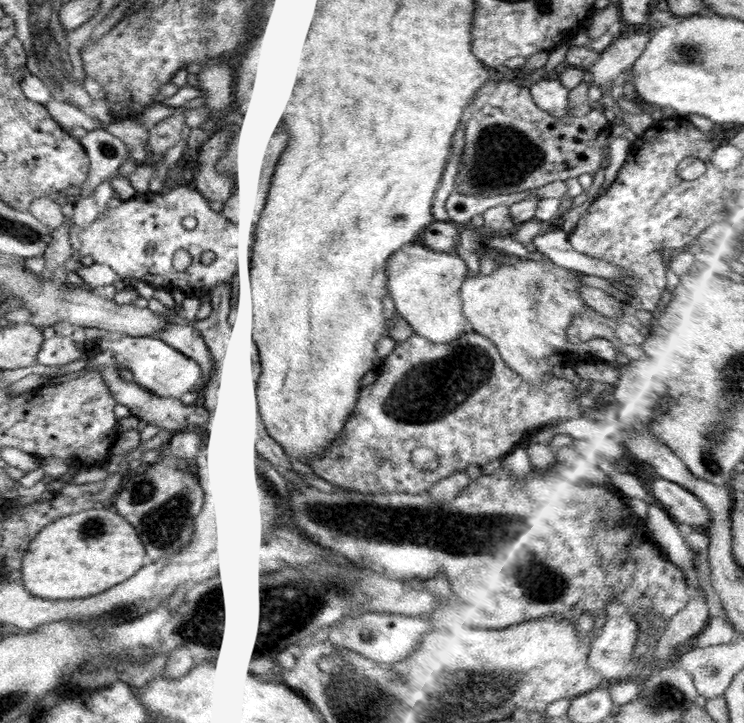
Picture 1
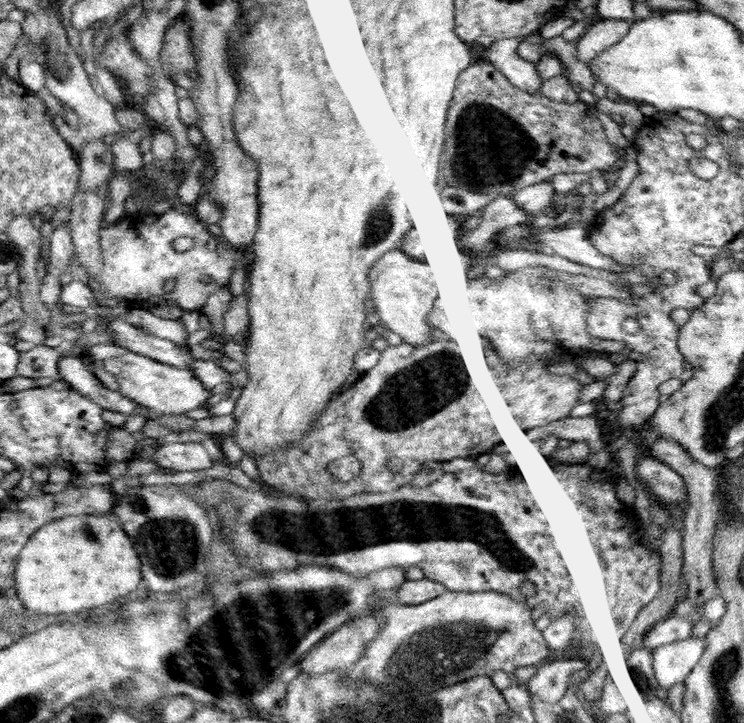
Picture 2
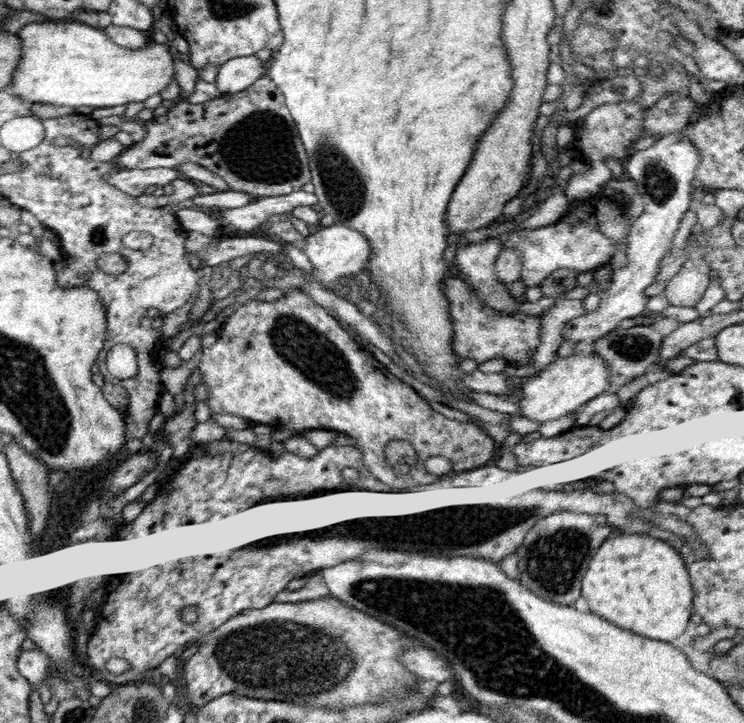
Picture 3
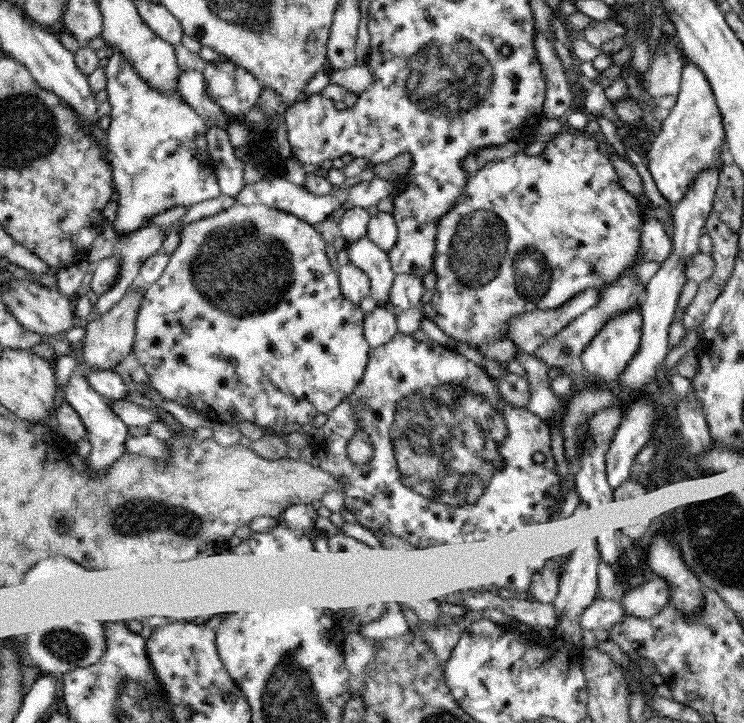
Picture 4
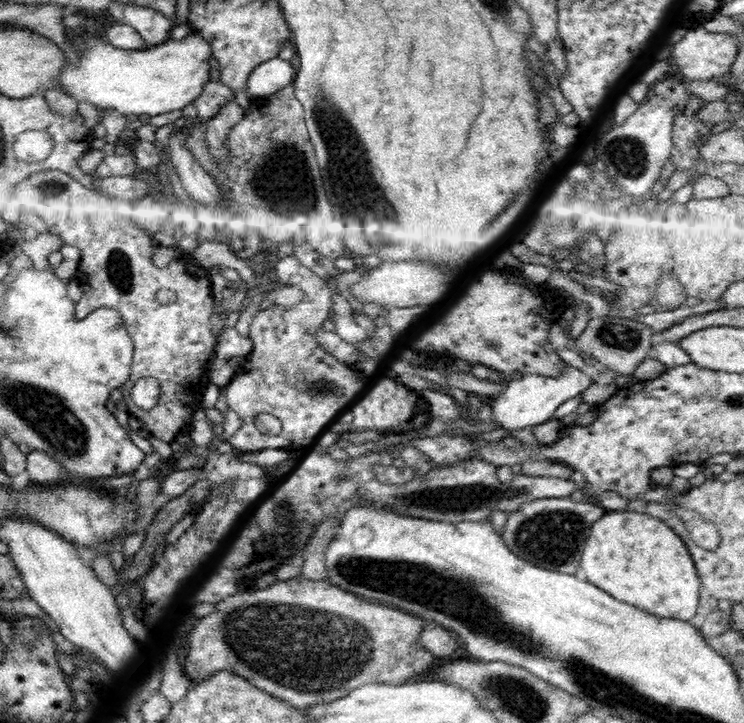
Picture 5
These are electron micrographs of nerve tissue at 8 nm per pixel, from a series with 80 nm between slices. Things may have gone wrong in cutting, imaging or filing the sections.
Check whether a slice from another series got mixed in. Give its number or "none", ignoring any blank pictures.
4

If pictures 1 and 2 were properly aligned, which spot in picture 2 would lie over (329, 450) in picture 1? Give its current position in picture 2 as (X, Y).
(297, 464)

